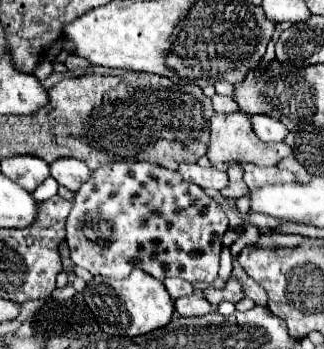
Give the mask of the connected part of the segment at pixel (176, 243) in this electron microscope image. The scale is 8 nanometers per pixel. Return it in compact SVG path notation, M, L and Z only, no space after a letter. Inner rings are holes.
M123 161L91 171L91 177L75 193L65 227L73 263L93 275L115 275L123 279L137 267L159 281L165 277L181 277L189 283L213 283L219 271L221 239L229 229L229 219L217 201L199 185L185 181L179 171L145 161ZM95 217L105 217L113 223L113 241L93 245L83 235L83 225L89 225Z

